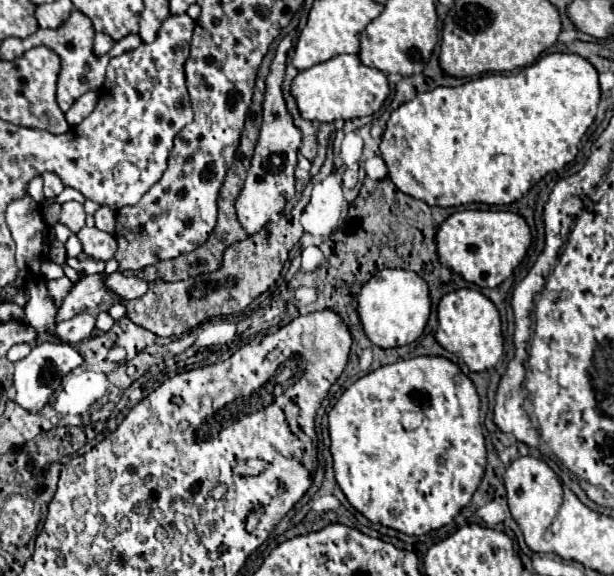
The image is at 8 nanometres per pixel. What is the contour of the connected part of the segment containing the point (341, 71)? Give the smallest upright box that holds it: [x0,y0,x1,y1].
[291,55,389,123]

